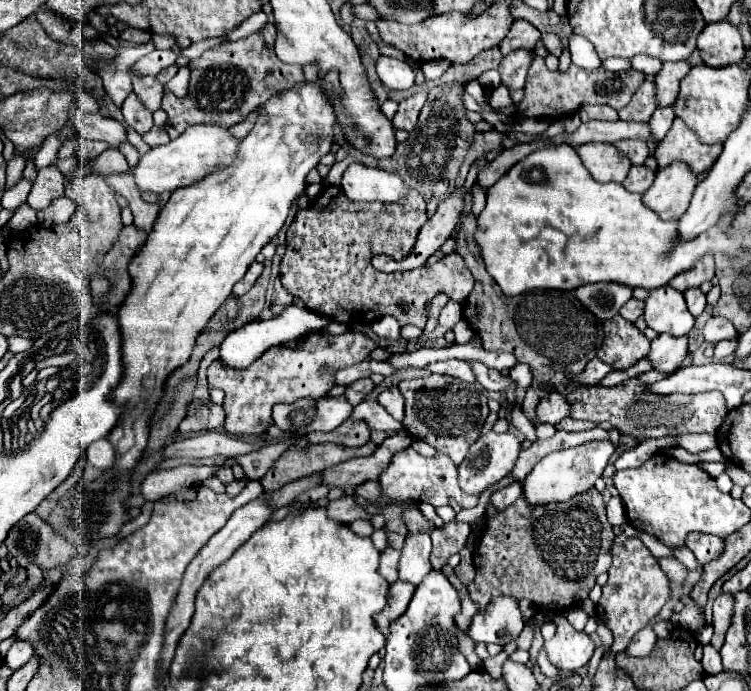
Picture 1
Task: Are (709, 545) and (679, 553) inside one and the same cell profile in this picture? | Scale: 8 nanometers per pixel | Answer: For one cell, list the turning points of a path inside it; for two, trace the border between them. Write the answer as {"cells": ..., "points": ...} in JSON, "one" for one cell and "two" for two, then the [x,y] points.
{"cells":"two","points":[[686,546],[687,548],[689,548],[689,550],[691,550],[691,552],[693,552],[693,554],[695,554],[700,565]]}

